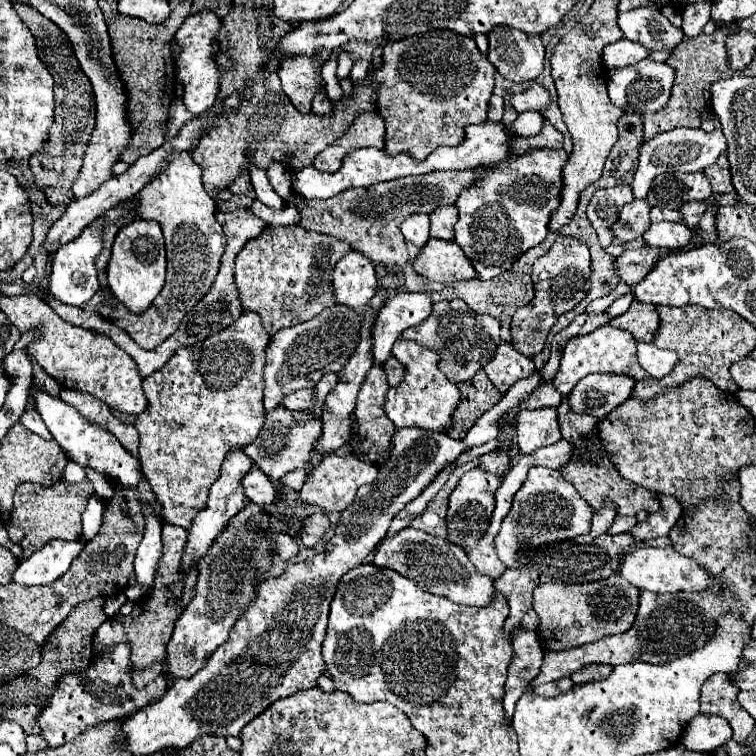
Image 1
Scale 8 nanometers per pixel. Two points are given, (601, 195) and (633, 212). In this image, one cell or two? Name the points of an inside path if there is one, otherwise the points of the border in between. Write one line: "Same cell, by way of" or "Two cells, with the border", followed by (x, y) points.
Two cells, with the border (616, 242), (612, 231), (612, 227), (614, 226), (614, 223), (620, 218), (620, 213), (622, 212), (624, 205), (632, 203), (633, 198)

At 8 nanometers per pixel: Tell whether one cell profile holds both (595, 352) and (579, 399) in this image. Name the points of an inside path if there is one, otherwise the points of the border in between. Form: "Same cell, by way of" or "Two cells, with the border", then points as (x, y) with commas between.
Two cells, with the border (568, 395), (580, 379), (592, 373), (628, 375), (628, 377), (632, 377), (637, 382)

